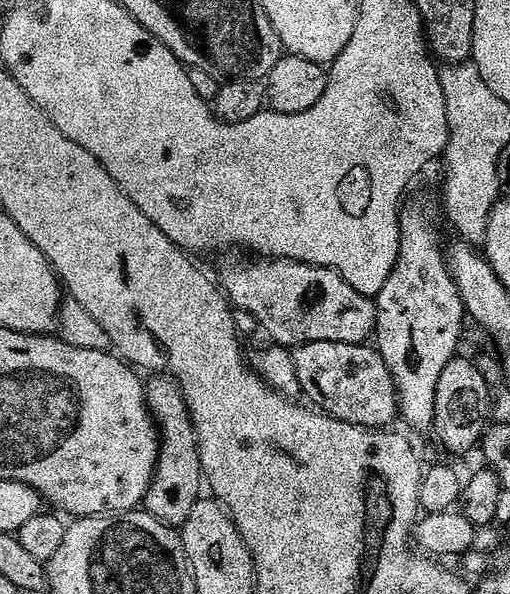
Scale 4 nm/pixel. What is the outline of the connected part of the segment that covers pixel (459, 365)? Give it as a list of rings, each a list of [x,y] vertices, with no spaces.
[[[456,356],[449,364],[445,364],[445,372],[441,372],[441,380],[437,380],[437,400],[435,401],[435,424],[433,438],[436,438],[451,454],[467,454],[482,443],[483,435],[488,429],[487,409],[491,406],[491,390],[487,387],[487,378],[464,356]]]

